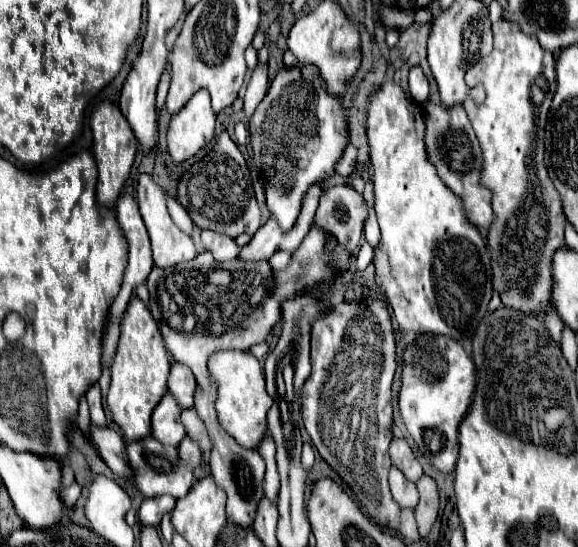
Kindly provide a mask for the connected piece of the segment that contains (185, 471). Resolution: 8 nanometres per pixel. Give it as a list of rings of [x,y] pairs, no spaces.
[[[146,437],[140,441],[132,441],[126,445],[128,459],[132,467],[138,467],[138,475],[134,477],[134,485],[142,491],[144,497],[154,497],[154,495],[164,495],[170,493],[172,497],[186,495],[194,483],[194,469],[180,461],[178,457],[178,447],[164,447],[158,439]]]

